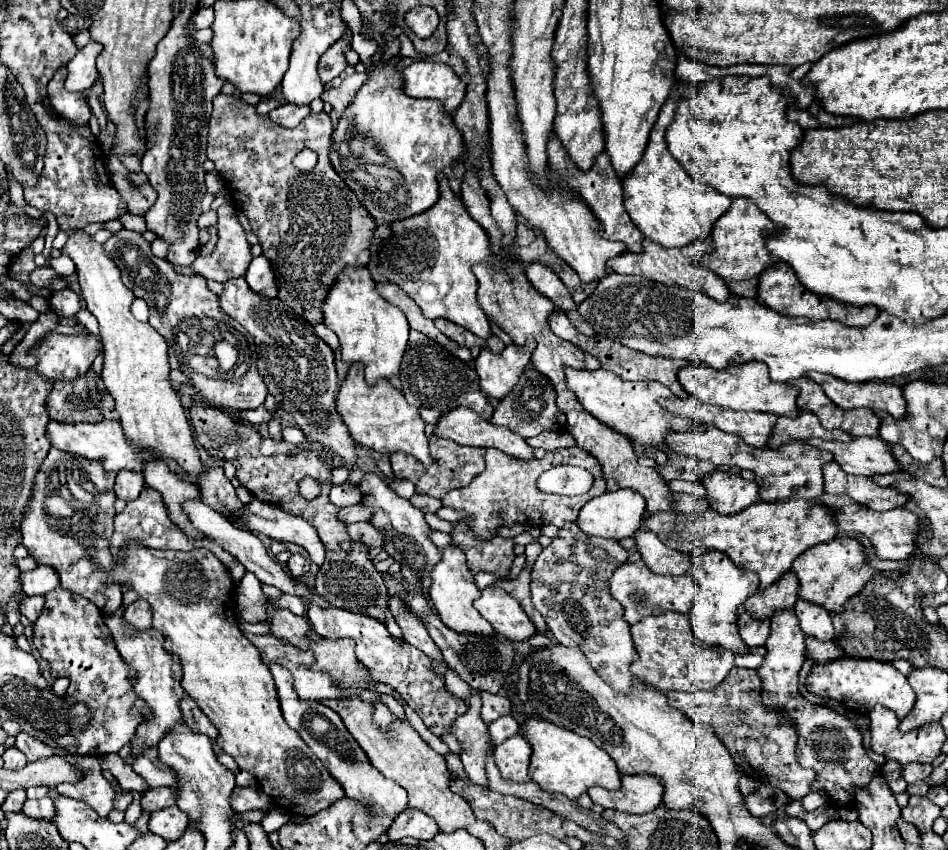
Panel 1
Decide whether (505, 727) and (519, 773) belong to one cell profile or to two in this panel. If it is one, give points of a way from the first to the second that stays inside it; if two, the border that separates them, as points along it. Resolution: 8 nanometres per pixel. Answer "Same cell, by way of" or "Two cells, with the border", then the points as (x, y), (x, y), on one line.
Two cells, with the border (494, 746), (499, 746), (500, 744), (502, 744), (502, 742), (508, 740), (508, 738), (512, 738), (513, 735), (516, 736), (516, 734), (521, 733)

